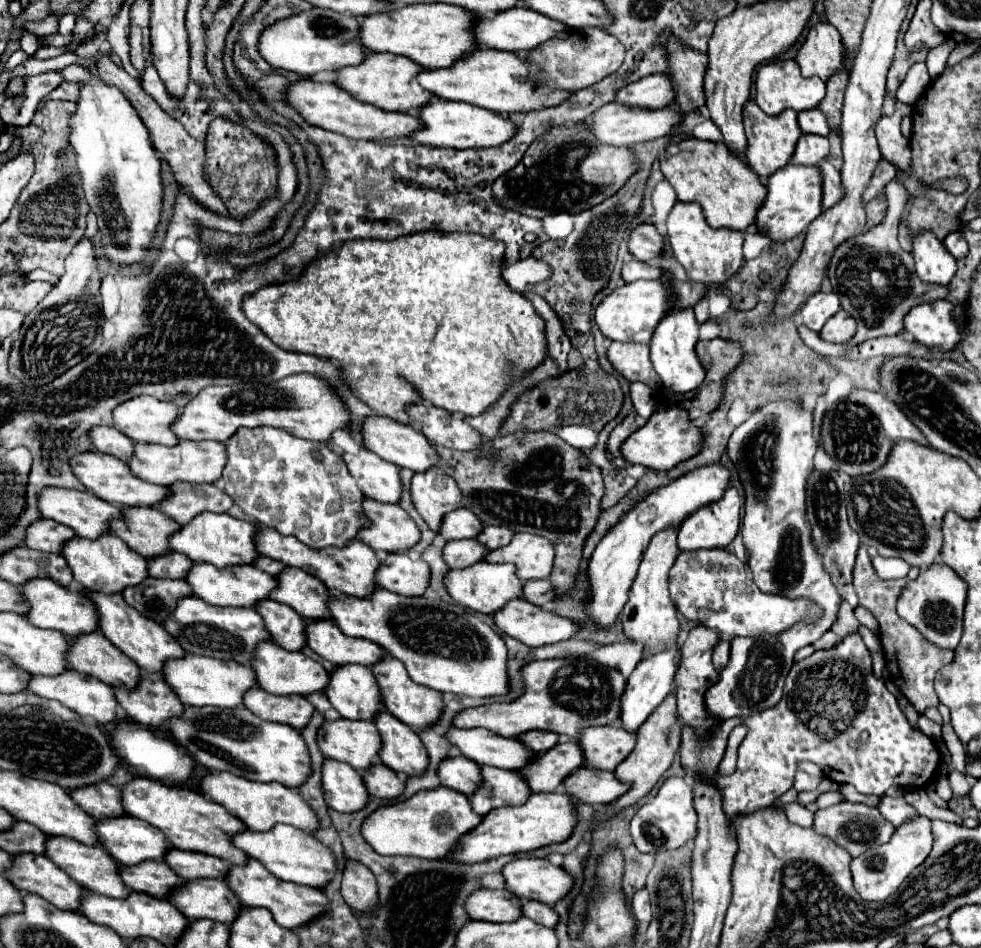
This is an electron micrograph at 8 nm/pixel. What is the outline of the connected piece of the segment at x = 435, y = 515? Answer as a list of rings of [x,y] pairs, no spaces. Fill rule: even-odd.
[[[440,468],[414,474],[410,492],[416,510],[434,534],[438,534],[444,516],[462,506],[462,492],[458,484]]]

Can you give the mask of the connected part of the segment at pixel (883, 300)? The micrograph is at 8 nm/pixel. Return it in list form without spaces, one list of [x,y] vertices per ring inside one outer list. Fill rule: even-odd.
[[[890,182],[886,186],[886,198],[888,214],[884,224],[872,228],[866,234],[842,242],[830,260],[828,274],[832,282],[832,292],[840,298],[842,308],[848,310],[850,316],[854,316],[858,322],[854,338],[848,344],[832,344],[823,341],[818,333],[808,330],[806,326],[798,328],[804,344],[822,356],[842,358],[850,346],[862,344],[870,338],[900,334],[904,330],[904,316],[914,306],[920,306],[922,302],[934,302],[938,298],[942,300],[948,294],[948,288],[938,288],[934,284],[918,280],[918,274],[914,272],[914,258],[910,256],[910,252],[904,252],[898,244],[898,222],[906,206],[906,188],[902,190],[898,182]]]

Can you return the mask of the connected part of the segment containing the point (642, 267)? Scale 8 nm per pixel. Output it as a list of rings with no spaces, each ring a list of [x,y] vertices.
[[[626,262],[622,268],[622,278],[624,282],[636,282],[636,280],[658,280],[662,276],[662,268],[650,266],[646,262]]]

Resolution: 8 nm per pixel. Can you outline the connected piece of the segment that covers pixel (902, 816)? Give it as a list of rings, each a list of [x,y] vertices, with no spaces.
[[[884,796],[878,810],[882,812],[882,816],[886,816],[886,820],[890,820],[894,826],[902,826],[904,822],[912,820],[918,816],[916,808],[910,806],[904,796],[898,796],[898,798],[888,798]]]

